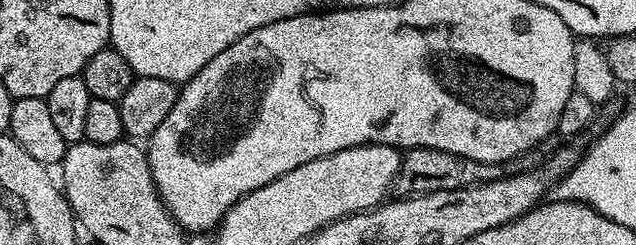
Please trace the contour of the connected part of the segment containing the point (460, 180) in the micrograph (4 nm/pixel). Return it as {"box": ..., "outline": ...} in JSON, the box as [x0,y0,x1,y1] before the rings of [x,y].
{"box":[393,136,559,197],"outline":[[[557,136],[546,137],[535,149],[530,149],[520,157],[505,161],[503,165],[489,165],[480,163],[476,159],[464,159],[460,155],[452,155],[448,151],[436,151],[432,147],[408,149],[402,153],[402,162],[398,168],[398,177],[394,180],[393,188],[399,189],[402,197],[419,197],[425,193],[436,191],[456,191],[464,187],[472,187],[480,183],[488,183],[492,179],[500,179],[508,173],[522,173],[526,169],[533,169],[551,157],[555,149],[559,148]]]}

